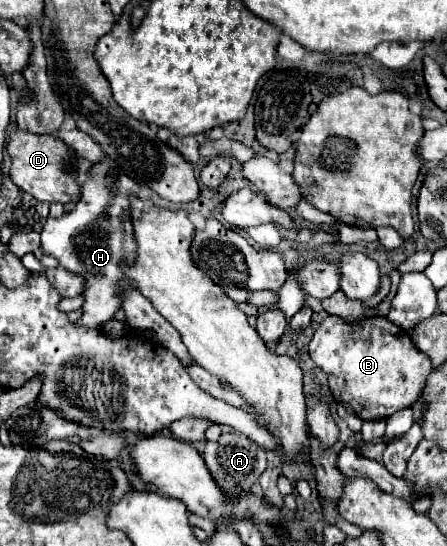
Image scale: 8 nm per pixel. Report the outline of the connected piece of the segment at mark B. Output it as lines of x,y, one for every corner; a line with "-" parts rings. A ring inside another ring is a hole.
329,315
313,333
309,355
329,375
335,401
353,407
363,421
387,419
399,409
411,407
431,373
429,357
415,347
401,327
385,317
347,323
337,315
-
367,339
371,339
371,345
365,343

